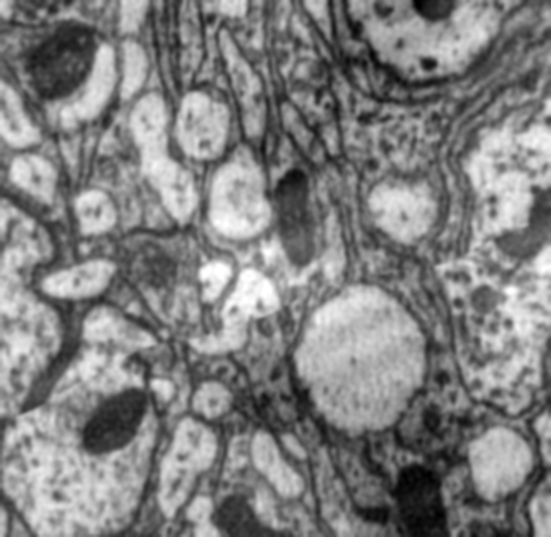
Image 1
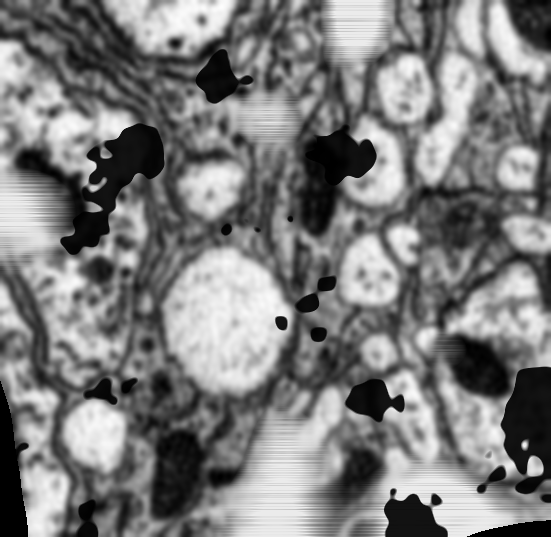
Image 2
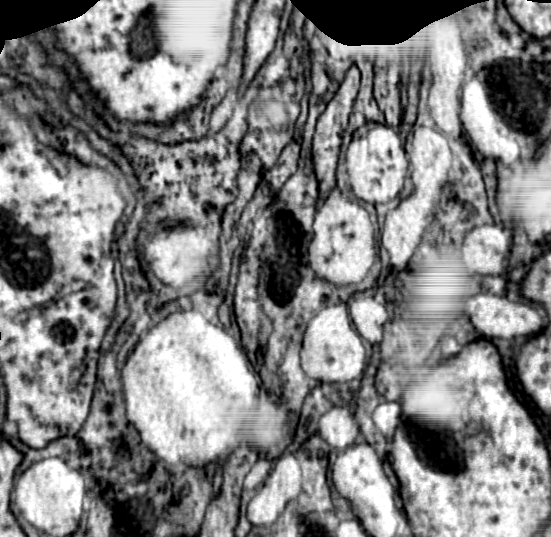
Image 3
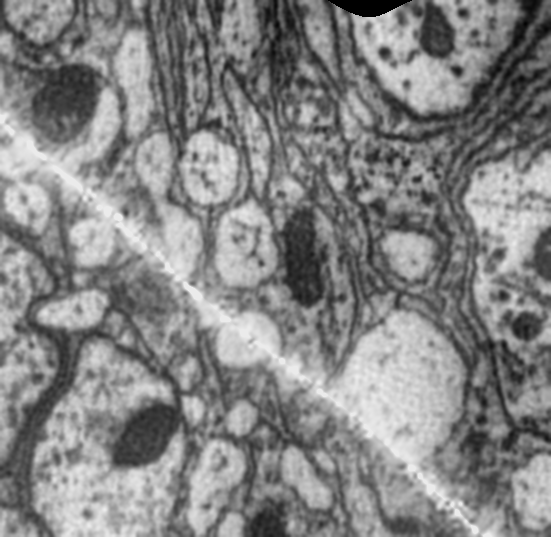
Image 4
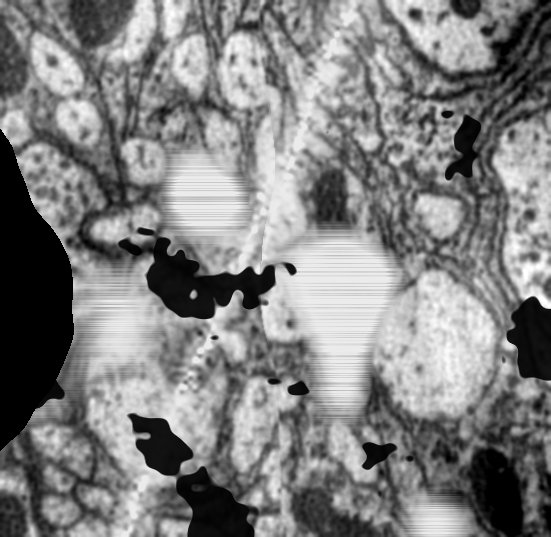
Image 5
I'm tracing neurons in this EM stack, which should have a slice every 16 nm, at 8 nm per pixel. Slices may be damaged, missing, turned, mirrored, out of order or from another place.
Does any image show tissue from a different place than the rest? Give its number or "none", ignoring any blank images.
none

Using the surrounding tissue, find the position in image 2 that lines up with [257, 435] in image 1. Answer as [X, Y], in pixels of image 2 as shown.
[335, 390]

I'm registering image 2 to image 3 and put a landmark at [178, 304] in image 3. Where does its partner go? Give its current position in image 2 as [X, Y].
[213, 237]

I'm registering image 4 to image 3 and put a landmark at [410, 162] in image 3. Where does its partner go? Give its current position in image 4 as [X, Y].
[174, 166]

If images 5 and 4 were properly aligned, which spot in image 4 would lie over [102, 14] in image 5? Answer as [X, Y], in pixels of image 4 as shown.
[65, 111]

